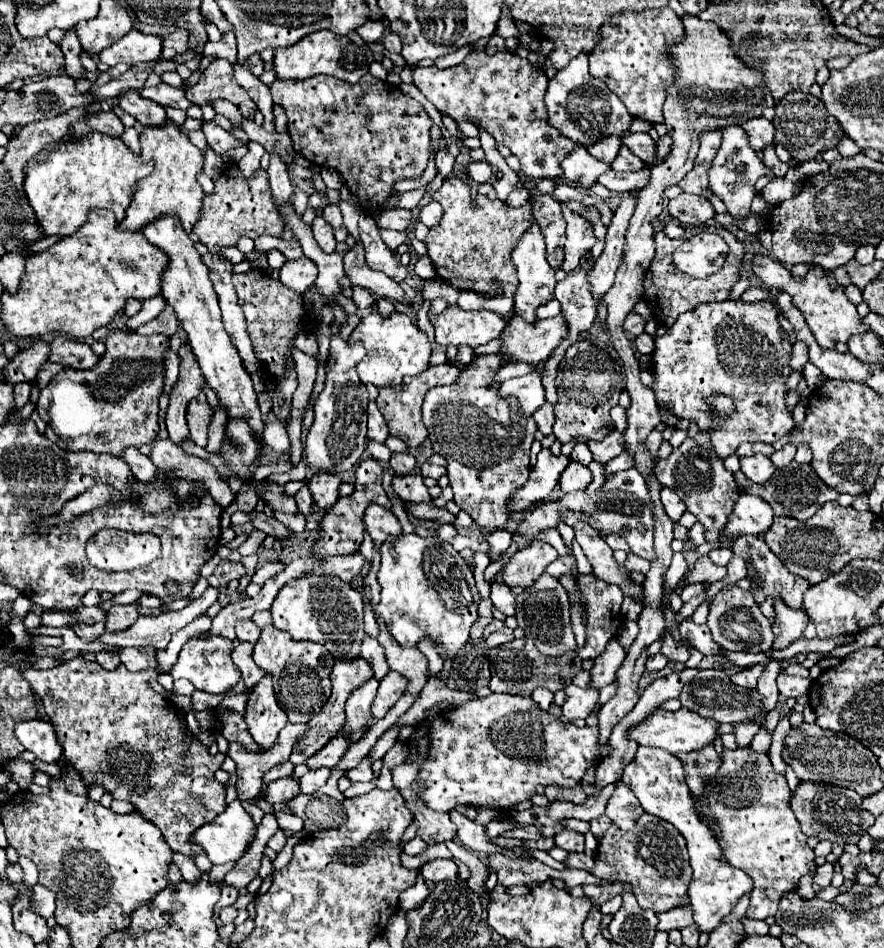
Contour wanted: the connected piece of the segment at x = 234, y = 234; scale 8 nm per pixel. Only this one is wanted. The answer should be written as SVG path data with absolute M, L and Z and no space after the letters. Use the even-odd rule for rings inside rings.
M229 164L223 172L213 176L215 190L211 196L203 198L203 216L193 226L193 232L209 248L211 254L219 254L219 250L225 246L235 246L243 234L249 238L257 238L261 234L267 236L283 234L283 220L271 200L267 172L255 170L251 178L243 178L243 174L235 172L235 166L237 164ZM231 166L233 166L233 178L231 178Z

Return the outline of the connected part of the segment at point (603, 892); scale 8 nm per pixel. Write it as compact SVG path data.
M615 882L615 884L599 884L599 886L583 886L585 896L593 900L593 904L601 906L607 900L615 898L617 894L623 894L623 884Z

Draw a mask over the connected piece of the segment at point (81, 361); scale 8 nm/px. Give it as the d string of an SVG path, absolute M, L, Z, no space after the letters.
M55 336L51 340L51 352L49 352L49 362L59 362L63 366L71 366L75 370L83 368L95 368L99 364L99 358L91 346L83 340L71 340L65 336Z

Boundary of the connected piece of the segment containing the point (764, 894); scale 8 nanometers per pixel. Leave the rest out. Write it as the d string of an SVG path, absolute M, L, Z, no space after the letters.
M737 748L737 750L723 750L721 754L721 766L719 774L707 782L701 796L695 796L695 812L697 816L711 828L711 822L715 824L715 838L721 846L721 856L725 862L729 862L735 868L741 868L747 872L753 882L755 890L751 892L751 904L747 910L747 916L755 920L765 920L769 916L775 916L779 898L791 890L797 888L799 878L815 870L815 854L807 846L807 836L801 832L799 822L789 806L791 790L787 786L787 780L783 774L777 774L771 766L771 760L767 754L757 754L751 748Z

